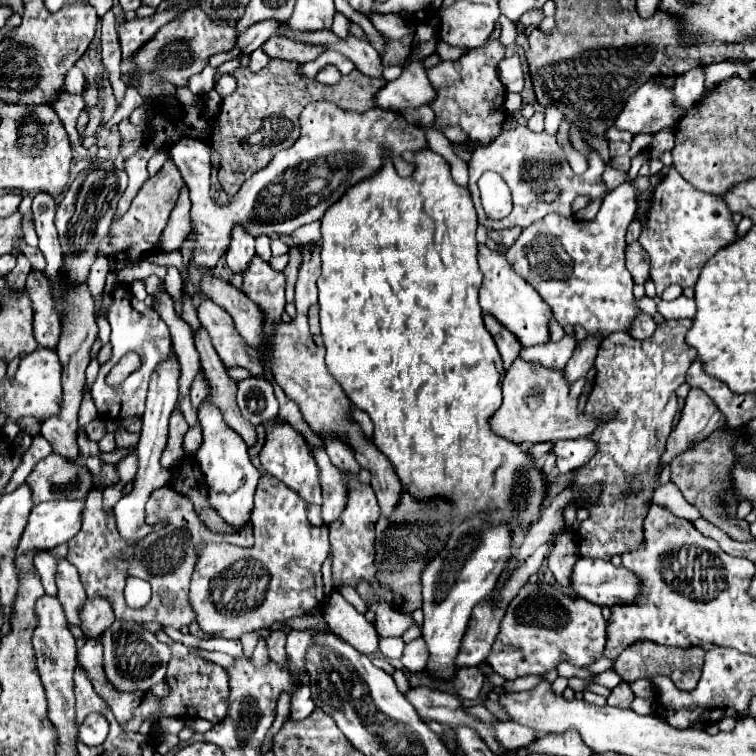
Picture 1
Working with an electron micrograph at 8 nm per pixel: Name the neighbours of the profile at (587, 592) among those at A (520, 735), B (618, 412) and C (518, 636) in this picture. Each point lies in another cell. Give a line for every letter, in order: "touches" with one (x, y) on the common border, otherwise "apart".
A: apart
B: touches (595, 557)
C: touches (591, 601)

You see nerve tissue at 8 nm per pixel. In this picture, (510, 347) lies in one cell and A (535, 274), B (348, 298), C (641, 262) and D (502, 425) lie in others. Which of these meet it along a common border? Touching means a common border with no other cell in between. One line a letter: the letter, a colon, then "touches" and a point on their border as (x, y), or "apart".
A: apart
B: touches (494, 342)
C: apart
D: touches (512, 363)

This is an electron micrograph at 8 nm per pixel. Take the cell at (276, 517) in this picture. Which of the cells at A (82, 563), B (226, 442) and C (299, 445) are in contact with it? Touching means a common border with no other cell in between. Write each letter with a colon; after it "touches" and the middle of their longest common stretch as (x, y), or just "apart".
A: touches (198, 559)
B: touches (254, 497)
C: touches (288, 487)

